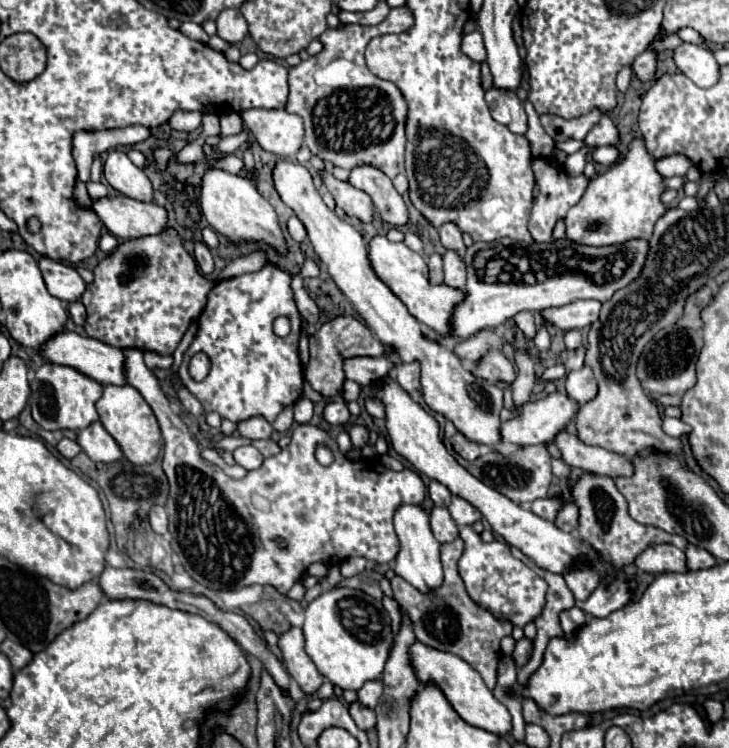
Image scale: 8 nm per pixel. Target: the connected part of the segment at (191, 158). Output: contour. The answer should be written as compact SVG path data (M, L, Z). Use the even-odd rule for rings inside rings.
M197 139L193 143L187 143L177 155L175 155L177 161L181 163L195 163L195 161L205 161L205 153L203 153L203 141Z

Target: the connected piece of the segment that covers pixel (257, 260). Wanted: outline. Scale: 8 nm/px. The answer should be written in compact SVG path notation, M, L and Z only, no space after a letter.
M253 251L251 255L239 257L231 263L225 265L225 269L215 277L215 281L223 281L223 279L231 279L243 273L251 273L251 271L259 271L265 265L265 253L263 251Z

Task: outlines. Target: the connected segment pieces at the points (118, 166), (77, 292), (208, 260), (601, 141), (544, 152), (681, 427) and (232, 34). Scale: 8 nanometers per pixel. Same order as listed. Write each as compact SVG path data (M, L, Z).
M111 151L107 155L103 173L107 183L121 195L127 195L139 201L153 199L153 187L145 171L139 169L137 165L131 165L129 157L123 151Z
M41 257L39 269L41 269L45 285L53 297L57 297L65 303L81 299L81 295L85 291L85 281L79 277L79 273L71 265L53 261L49 257Z
M195 243L195 261L197 261L197 267L203 275L211 275L213 273L213 257L207 249L207 245L203 243Z
M603 115L601 121L593 125L593 129L585 137L585 145L591 149L601 147L601 145L617 145L617 141L619 141L619 133L613 121L609 119L609 115Z
M530 101L523 102L524 109L528 116L528 130L525 134L529 141L531 154L533 157L547 158L555 148L555 142L547 133L545 133L539 119Z
M665 417L663 419L663 431L671 437L681 437L681 435L689 435L689 425L685 425L681 419Z
M239 9L221 11L219 17L215 19L215 23L217 23L217 35L231 45L239 43L247 35L247 21L239 13Z

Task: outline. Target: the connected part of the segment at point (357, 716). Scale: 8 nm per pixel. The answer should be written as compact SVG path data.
M355 701L355 703L349 705L349 713L351 713L353 721L357 723L357 727L359 727L361 731L369 731L369 729L373 729L375 723L377 723L377 719L375 719L375 711L363 707L359 701Z

